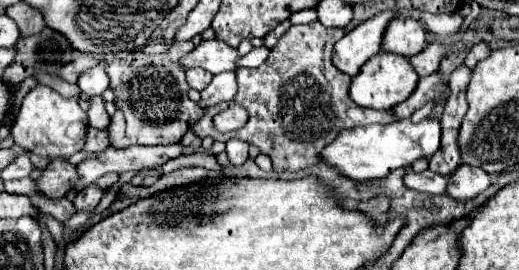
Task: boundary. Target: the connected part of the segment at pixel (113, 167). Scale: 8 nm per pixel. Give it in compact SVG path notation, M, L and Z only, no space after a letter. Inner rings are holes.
M156 145L156 147L128 147L114 149L108 147L102 153L94 153L76 165L80 175L74 191L82 191L88 185L96 183L96 179L104 173L126 173L126 171L142 171L150 167L162 167L166 161L182 155L182 145Z

